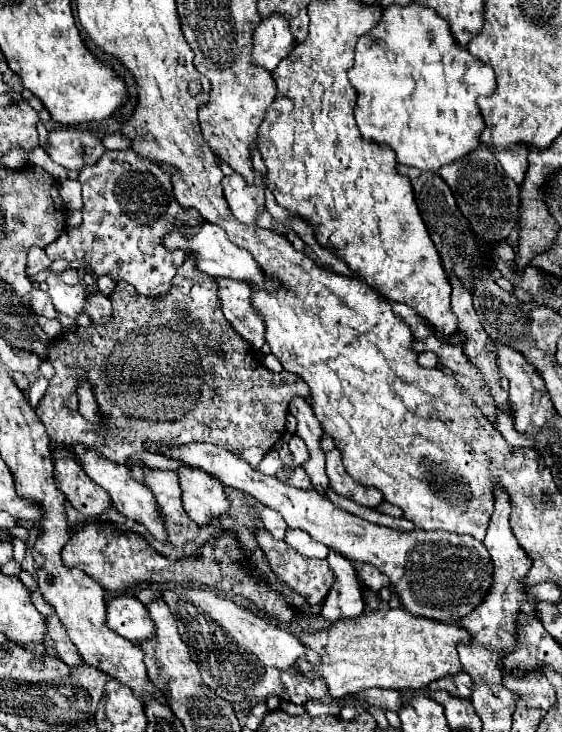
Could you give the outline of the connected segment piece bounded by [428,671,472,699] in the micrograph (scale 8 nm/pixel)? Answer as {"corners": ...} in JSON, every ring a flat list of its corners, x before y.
{"corners":[[460,671,460,673,456,673,456,675,450,675,450,677,432,681,432,683,428,685,428,689,432,689,432,691,442,689,442,691,448,691,450,695,454,695,454,697,468,699,468,697,470,697,470,689,472,689,472,679,470,679,464,671]]}

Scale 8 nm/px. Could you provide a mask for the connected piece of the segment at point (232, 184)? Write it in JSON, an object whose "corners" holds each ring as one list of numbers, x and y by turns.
{"corners":[[232,173,222,179,224,197,230,205,234,217,242,223,254,223,256,215,265,208,265,189,262,177,256,177,252,185,248,185,238,173]]}

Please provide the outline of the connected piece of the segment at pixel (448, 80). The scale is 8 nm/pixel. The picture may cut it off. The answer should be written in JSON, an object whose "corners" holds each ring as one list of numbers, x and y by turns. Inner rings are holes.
{"corners":[[392,3,388,7,382,7,382,17,378,21,378,25,374,29,370,29,370,33,366,33,358,45,356,45,356,63,354,67,348,71,348,81,350,85,358,91,358,103,356,103,356,123,360,127,362,137,372,139,376,143,384,143,388,145,394,153,396,153,396,161,400,165,410,165,410,167,418,167,422,171,438,171,442,165,450,165,456,159,464,157,466,153,470,153,472,149,480,147,480,131,484,129,484,119,480,115,480,109,476,105,478,97,490,97,496,89,496,79,494,79,494,69,490,69,486,63,478,61,474,55,470,55,462,45,456,43,456,39,452,37,452,31,448,27,448,21,442,19,432,7,420,5,420,3,408,3,408,5,398,5]]}

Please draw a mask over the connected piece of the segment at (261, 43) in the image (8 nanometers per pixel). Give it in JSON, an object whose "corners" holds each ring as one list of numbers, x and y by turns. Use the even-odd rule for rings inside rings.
{"corners":[[274,13,254,29,252,65,272,71,282,59,292,53,294,45,296,41,290,33,288,23,282,19,282,15]]}

